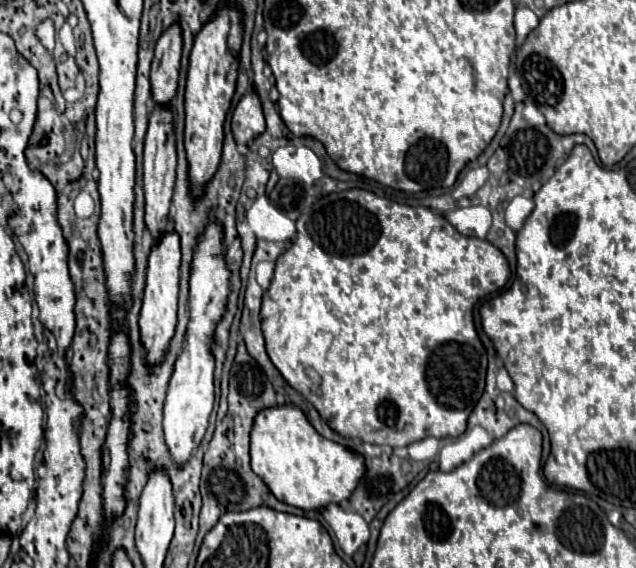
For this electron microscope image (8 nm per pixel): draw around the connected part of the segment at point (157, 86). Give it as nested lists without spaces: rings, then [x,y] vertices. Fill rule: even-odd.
[[[175,22],[171,28],[167,28],[161,34],[155,46],[155,58],[151,64],[151,96],[153,96],[153,102],[159,106],[169,104],[177,92],[181,48],[183,48],[181,30],[179,30],[179,24]]]

